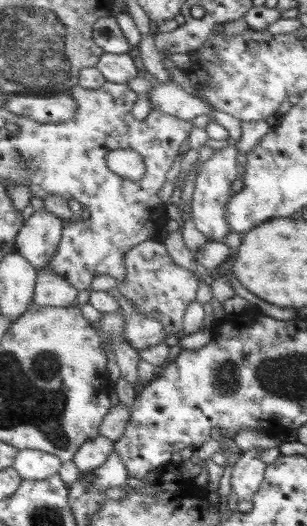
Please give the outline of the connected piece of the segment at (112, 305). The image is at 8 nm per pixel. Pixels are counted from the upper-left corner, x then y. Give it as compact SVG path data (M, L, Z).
M155 238L131 248L131 250L125 254L124 261L129 269L129 273L126 281L123 282L117 292L114 293L114 297L111 297L111 294L105 293L104 291L93 290L91 288L89 290L89 302L95 306L97 310L104 313L116 313L119 309L125 310L129 304L133 306L133 308L137 308L137 312L157 319L169 334L177 334L183 331L186 310L188 306L199 297L197 294L197 290L199 290L199 275L197 275L192 268L187 269L175 264L175 262L171 260L165 244Z

